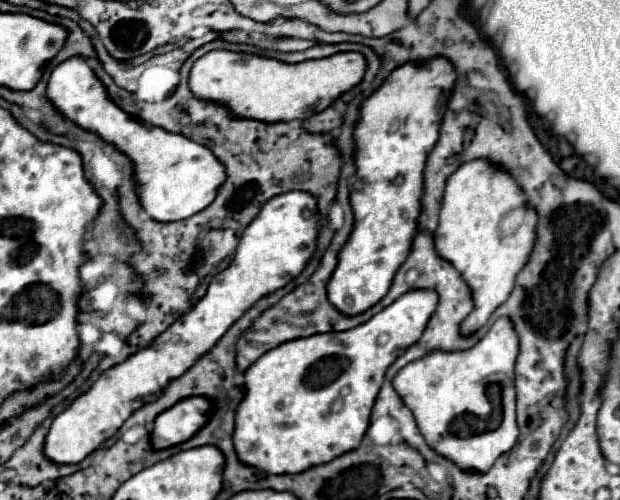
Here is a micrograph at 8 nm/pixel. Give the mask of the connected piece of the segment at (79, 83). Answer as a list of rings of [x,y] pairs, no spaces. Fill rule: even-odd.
[[[71,57],[57,65],[57,69],[51,73],[47,95],[67,119],[97,133],[133,159],[141,207],[149,217],[163,223],[179,221],[203,211],[215,201],[227,173],[225,165],[211,153],[211,149],[187,139],[185,135],[169,133],[161,127],[143,123],[141,119],[123,111],[117,103],[113,103],[103,81],[95,75],[85,57]]]

